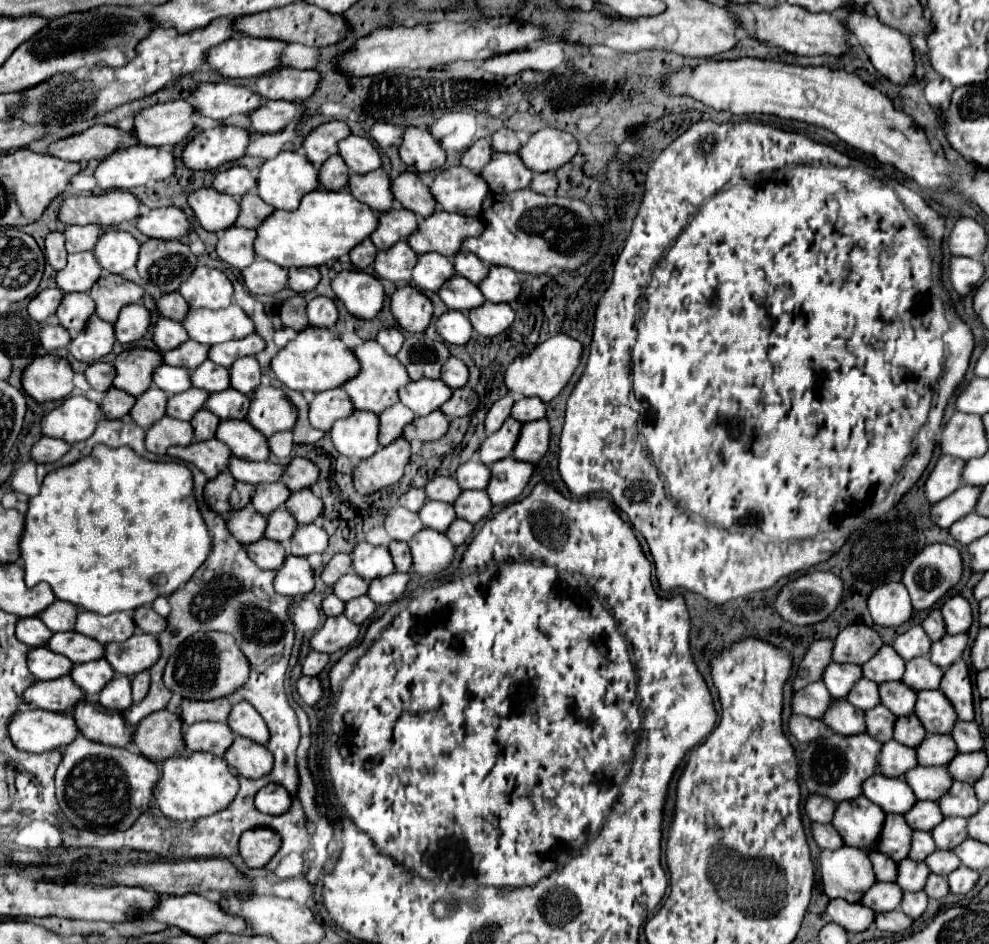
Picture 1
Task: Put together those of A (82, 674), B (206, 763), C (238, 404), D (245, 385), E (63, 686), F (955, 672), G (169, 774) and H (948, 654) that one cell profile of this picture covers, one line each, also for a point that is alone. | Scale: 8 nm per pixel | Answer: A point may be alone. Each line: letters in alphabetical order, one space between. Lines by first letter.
A
B G
C
D
E
F
H

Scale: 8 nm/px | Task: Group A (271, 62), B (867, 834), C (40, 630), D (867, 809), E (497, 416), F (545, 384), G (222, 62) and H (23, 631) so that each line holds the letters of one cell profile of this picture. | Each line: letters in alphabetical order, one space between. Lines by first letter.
A G
B D
C H
E
F

